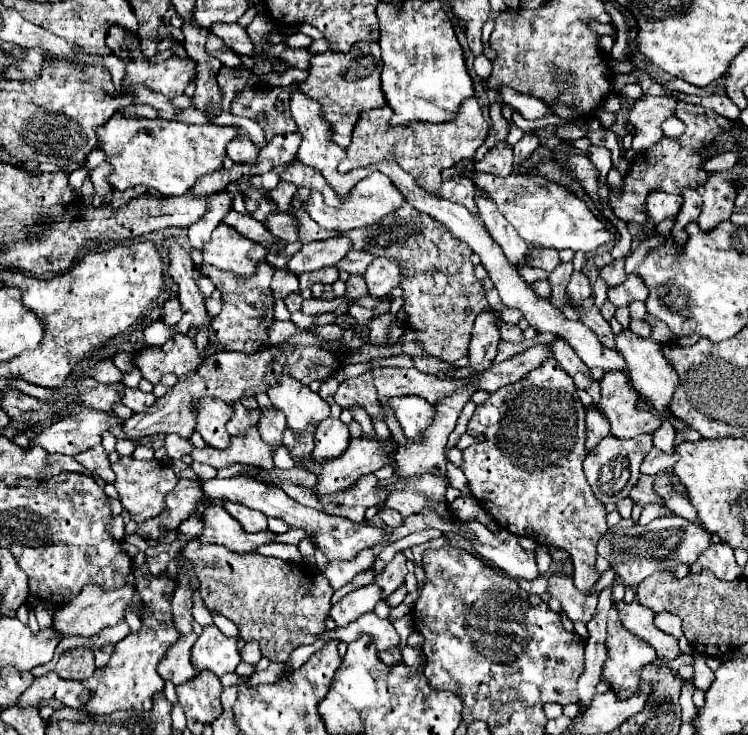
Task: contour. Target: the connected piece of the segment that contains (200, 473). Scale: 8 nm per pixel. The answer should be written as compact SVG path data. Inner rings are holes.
M194 461L191 465L191 469L194 470L196 476L202 480L208 480L216 477L217 469L210 465L199 463Z

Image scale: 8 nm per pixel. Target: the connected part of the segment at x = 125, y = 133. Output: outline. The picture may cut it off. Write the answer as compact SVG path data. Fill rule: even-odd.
M117 111L113 119L97 127L99 149L105 151L107 163L113 167L107 181L113 189L125 191L131 185L147 185L163 195L183 195L189 191L197 177L213 173L223 165L225 145L235 137L231 127L217 125L187 125L165 119L125 117Z

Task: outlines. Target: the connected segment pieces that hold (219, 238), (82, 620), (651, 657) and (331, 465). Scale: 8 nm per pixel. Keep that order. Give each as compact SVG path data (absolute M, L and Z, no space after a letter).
M221 223L215 227L201 255L205 263L213 263L219 269L231 269L237 275L253 275L257 263L265 259L267 249Z
M87 585L71 603L65 603L63 607L59 607L55 613L53 613L53 629L55 631L61 631L61 637L73 637L73 635L79 635L79 637L93 637L97 635L103 627L109 627L109 625L117 625L123 615L125 615L125 607L127 603L131 601L135 593L135 587L133 585L125 585L121 589L115 589L115 591L109 591L105 593L101 587L97 585Z
M615 607L607 615L605 647L607 647L607 659L605 659L605 667L603 667L601 679L607 681L609 687L613 687L613 691L617 691L617 695L621 695L621 699L627 699L629 695L633 695L633 691L637 691L639 675L641 675L643 665L655 661L655 651L645 641L637 639L627 629L623 629L623 625L621 625L621 621L617 617L617 609Z
M351 437L349 441L349 447L343 451L343 455L339 455L337 459L325 459L325 463L317 463L315 459L307 459L303 461L303 467L311 473L317 475L317 493L319 495L331 495L331 493L337 493L337 491L343 491L347 489L349 485L353 485L361 475L369 475L369 473L375 473L377 469L385 467L387 463L393 463L393 455L397 451L397 441L395 439L371 439L371 437Z

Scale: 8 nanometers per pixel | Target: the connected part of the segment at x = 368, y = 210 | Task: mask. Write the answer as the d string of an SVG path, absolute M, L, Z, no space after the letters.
M371 173L369 177L365 177L363 181L359 181L353 187L353 193L349 193L347 197L343 197L341 207L327 207L323 203L323 195L319 191L311 191L309 199L303 203L303 209L309 213L309 217L319 223L323 229L337 229L337 231L349 231L355 227L365 227L371 223L377 223L379 219L383 219L387 213L393 213L401 203L403 203L403 195L397 191L397 187L393 187L391 179L385 177L383 173Z

